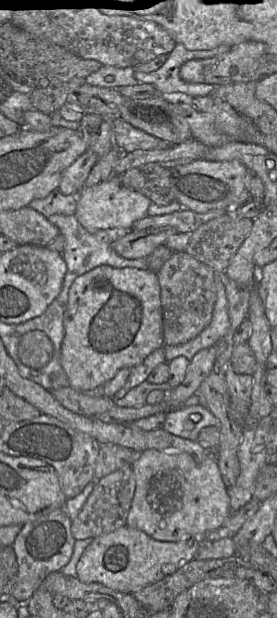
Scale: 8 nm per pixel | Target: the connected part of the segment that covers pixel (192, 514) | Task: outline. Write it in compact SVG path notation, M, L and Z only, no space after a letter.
M148 449L136 454L131 466L136 486L126 525L145 532L155 540L179 542L191 537L203 537L206 532L222 526L231 515L228 488L224 484L214 455L195 459L185 452Z

